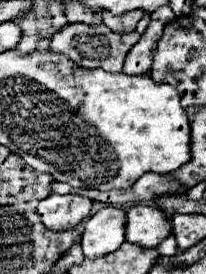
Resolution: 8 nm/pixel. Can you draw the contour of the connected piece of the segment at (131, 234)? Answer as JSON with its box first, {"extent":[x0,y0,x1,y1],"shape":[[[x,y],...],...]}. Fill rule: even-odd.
{"extent":[127,204,171,248],"shape":[[[137,204],[127,210],[127,242],[155,248],[171,234],[171,218],[161,210]]]}

